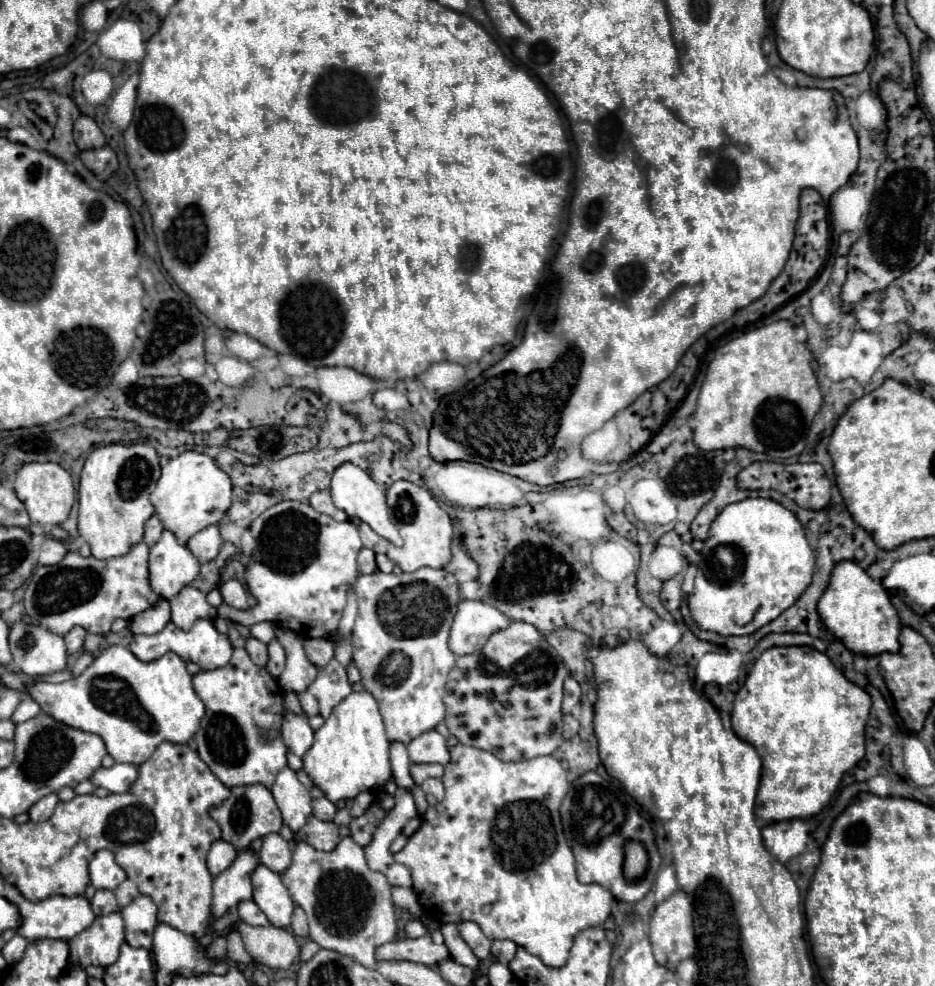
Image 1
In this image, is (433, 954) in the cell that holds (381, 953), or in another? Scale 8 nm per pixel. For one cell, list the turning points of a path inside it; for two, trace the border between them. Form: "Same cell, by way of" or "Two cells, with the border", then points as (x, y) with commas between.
Same cell, by way of (405, 954)

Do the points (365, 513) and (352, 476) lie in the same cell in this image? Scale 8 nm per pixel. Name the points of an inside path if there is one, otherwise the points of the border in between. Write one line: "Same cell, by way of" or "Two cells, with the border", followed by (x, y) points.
Same cell, by way of (365, 493)

